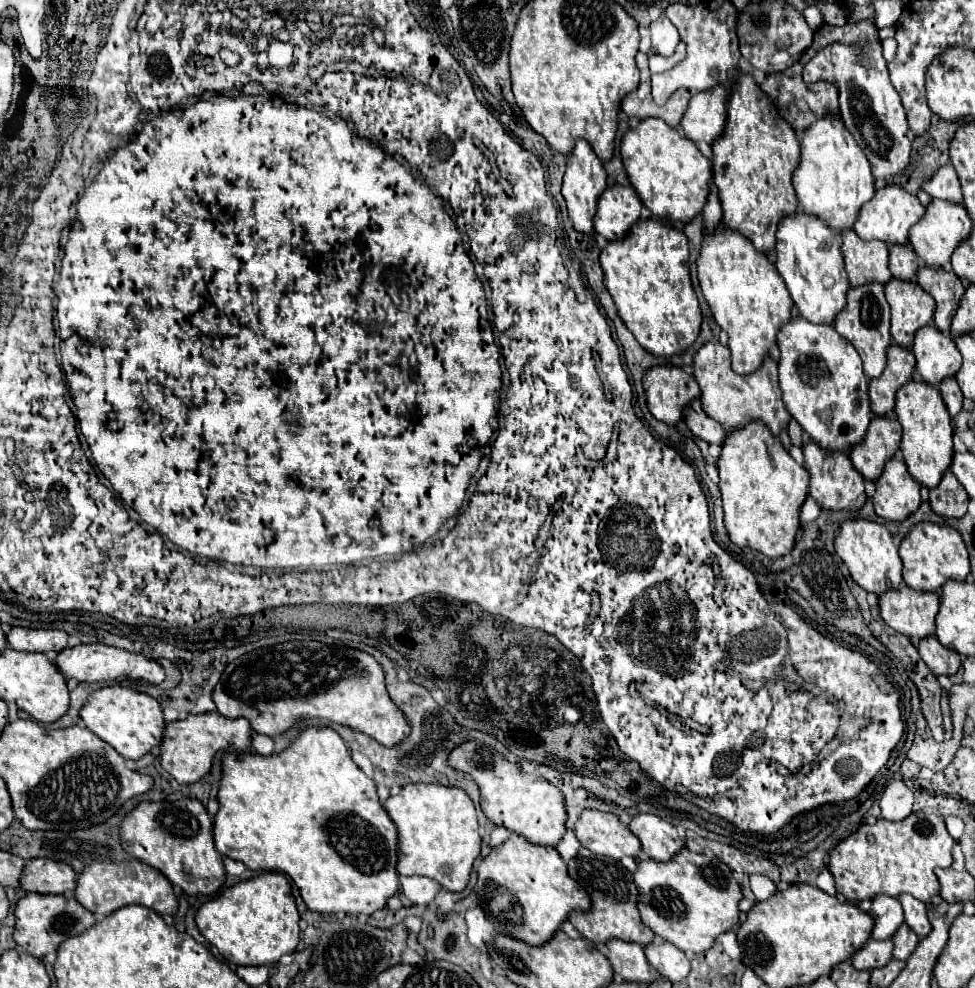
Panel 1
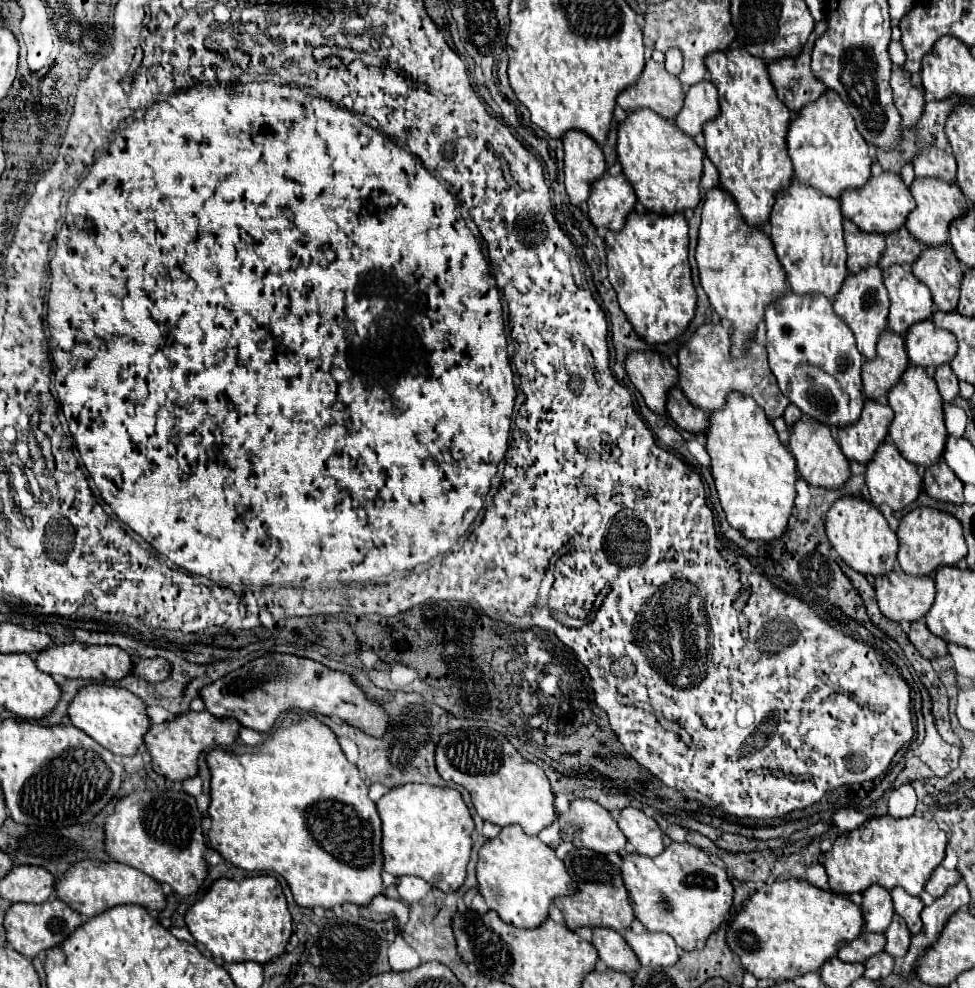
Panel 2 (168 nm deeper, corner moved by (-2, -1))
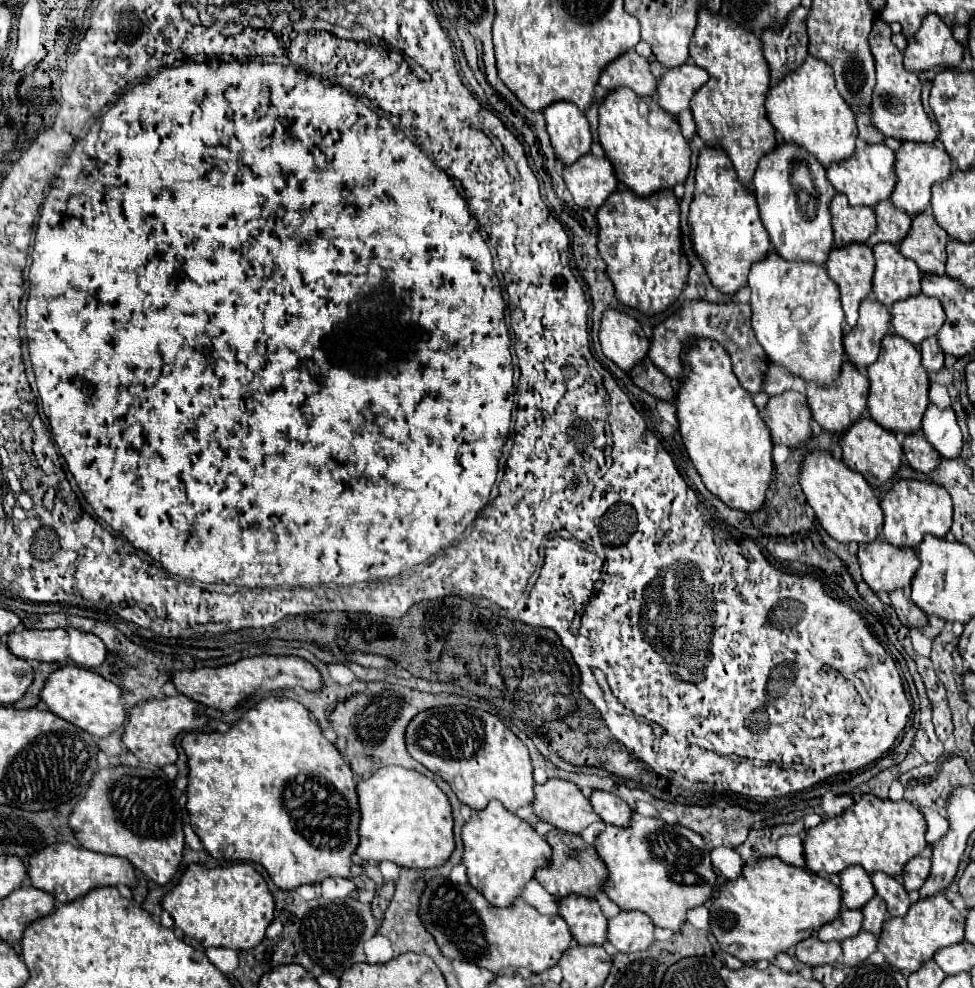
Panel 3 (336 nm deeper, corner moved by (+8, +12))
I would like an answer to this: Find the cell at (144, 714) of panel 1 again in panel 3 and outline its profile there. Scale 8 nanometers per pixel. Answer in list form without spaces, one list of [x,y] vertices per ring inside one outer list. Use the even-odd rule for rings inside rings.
[[[64,666],[50,674],[44,690],[40,692],[42,702],[56,716],[72,722],[74,726],[90,732],[94,738],[106,738],[126,722],[126,708],[122,704],[122,690],[102,678],[100,674],[82,666]]]

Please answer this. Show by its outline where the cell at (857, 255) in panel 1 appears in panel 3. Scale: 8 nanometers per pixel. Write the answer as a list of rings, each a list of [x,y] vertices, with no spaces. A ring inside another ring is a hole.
[[[836,194],[830,204],[834,242],[838,248],[848,244],[864,244],[876,230],[876,216],[872,208],[852,208],[842,194]]]

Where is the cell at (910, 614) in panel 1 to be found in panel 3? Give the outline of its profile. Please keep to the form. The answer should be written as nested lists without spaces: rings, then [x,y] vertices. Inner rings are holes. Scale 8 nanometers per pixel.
[[[882,540],[862,546],[858,550],[858,560],[864,582],[876,594],[908,590],[920,568],[920,560],[914,550],[892,550],[892,546]]]

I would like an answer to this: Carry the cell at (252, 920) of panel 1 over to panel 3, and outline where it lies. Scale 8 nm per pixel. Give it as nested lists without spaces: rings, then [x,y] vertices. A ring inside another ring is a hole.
[[[190,864],[176,888],[162,898],[162,908],[174,918],[174,928],[182,930],[184,936],[198,940],[202,948],[254,948],[264,940],[266,928],[274,920],[274,898],[266,880],[252,864],[216,868]]]

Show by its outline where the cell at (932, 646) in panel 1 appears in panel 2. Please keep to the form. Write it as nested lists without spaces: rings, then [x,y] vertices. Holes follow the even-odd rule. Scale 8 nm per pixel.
[[[918,619],[918,623],[910,623],[910,633],[908,633],[912,645],[920,651],[922,657],[926,659],[934,659],[934,657],[942,657],[948,653],[946,649],[946,641],[938,639],[936,635],[930,633],[930,629],[926,627],[924,619]]]

